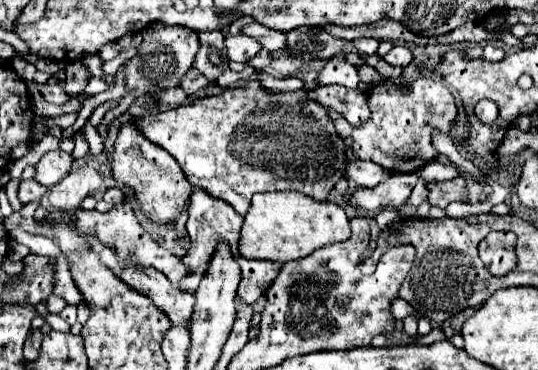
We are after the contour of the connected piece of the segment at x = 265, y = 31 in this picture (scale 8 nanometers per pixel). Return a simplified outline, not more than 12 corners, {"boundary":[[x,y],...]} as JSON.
{"boundary":[[243,27],[241,33],[257,39],[271,53],[285,49],[285,33],[261,27]]}

